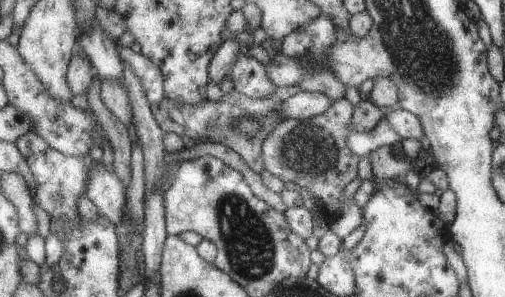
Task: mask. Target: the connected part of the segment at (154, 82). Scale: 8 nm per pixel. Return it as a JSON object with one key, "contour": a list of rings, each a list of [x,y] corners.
{"contour":[[[118,46],[125,61],[130,62],[138,77],[143,81],[147,98],[152,104],[160,103],[166,97],[166,80],[160,66],[157,66],[142,52],[135,53],[131,47]]]}

